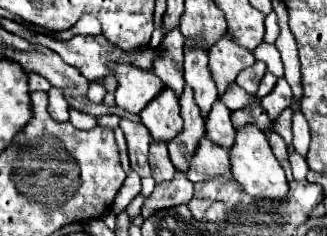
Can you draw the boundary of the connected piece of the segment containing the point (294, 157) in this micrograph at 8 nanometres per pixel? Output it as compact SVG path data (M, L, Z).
M290 152L290 164L292 164L294 178L296 180L304 180L306 178L306 172L308 172L308 166L306 166L304 156L300 156L298 152Z

